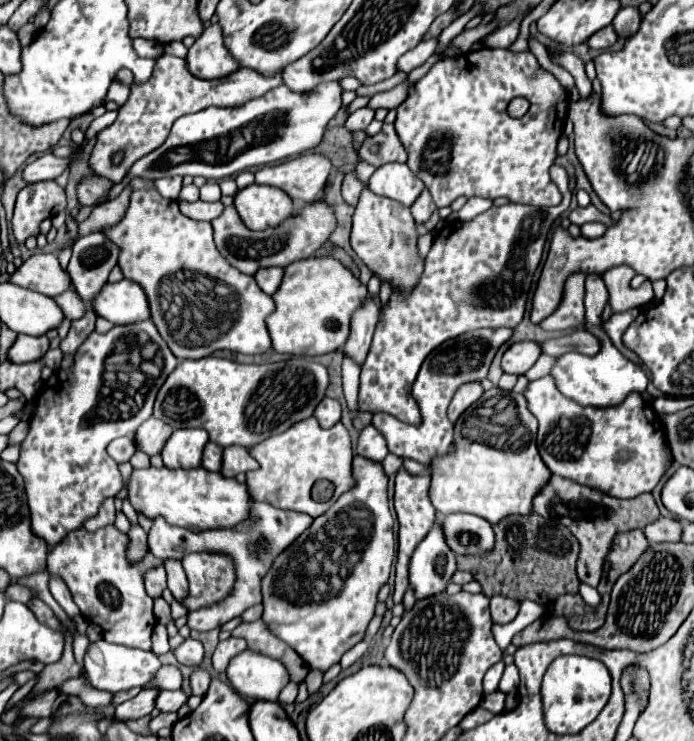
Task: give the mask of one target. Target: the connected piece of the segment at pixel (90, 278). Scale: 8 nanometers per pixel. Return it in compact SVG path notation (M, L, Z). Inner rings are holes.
M104 233L80 237L72 247L68 273L82 301L94 311L94 299L108 281L110 271L118 263L120 247Z

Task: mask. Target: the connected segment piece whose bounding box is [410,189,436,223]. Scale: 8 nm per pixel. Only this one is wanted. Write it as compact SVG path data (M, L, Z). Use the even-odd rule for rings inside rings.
M426 189L418 197L418 201L414 201L414 205L410 207L410 211L412 211L414 221L418 221L418 223L426 223L430 219L430 215L436 211L436 205L434 205L430 193L426 193Z

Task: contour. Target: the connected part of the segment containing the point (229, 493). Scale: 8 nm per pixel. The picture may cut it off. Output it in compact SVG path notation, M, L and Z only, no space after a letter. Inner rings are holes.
M148 467L134 469L128 483L128 499L136 511L154 519L162 515L170 525L190 529L194 533L208 529L232 529L238 521L250 517L250 507L254 499L248 493L246 483L222 477L220 473L210 473L202 467L196 469L166 469Z

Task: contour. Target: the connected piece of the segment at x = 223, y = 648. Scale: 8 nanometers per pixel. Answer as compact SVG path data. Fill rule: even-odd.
M230 637L226 641L220 641L214 655L212 655L212 663L214 663L214 669L218 673L226 673L232 657L236 657L240 651L248 649L246 641L244 639L238 639L238 637Z

